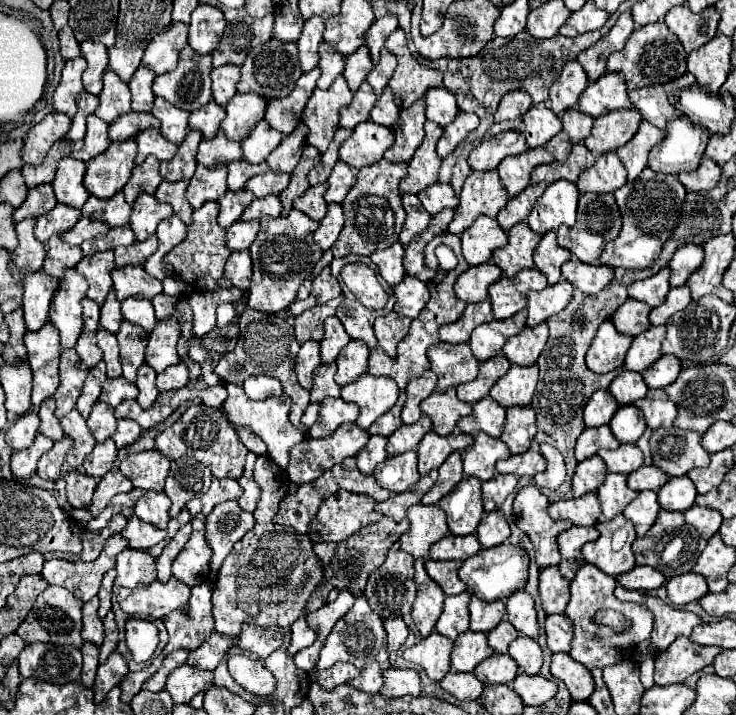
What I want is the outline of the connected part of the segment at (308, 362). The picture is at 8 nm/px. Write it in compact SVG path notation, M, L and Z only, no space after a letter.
M308 340L300 346L300 352L296 356L296 374L298 374L298 382L306 388L306 390L312 390L312 384L314 384L314 370L320 366L320 344L316 340Z

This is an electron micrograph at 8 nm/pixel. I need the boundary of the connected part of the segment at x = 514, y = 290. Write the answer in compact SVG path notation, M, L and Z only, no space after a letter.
M536 268L522 270L514 278L502 276L500 282L494 282L488 290L494 318L506 320L506 318L514 316L516 312L524 310L526 302L528 302L528 292L542 290L546 286L548 286L546 276Z

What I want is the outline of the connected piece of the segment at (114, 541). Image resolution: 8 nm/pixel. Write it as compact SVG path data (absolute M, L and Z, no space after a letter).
M114 534L106 540L102 554L92 562L68 562L68 560L46 560L42 576L48 584L62 586L70 590L82 602L88 602L98 594L102 576L116 566L116 556L128 548L122 534Z

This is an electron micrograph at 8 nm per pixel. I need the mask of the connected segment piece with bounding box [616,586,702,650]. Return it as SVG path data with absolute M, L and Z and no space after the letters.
M616 586L616 598L622 602L638 602L654 614L654 632L650 634L650 642L656 650L666 650L678 636L690 636L692 628L702 622L696 614L670 606L658 596L650 596L642 590L632 592Z

